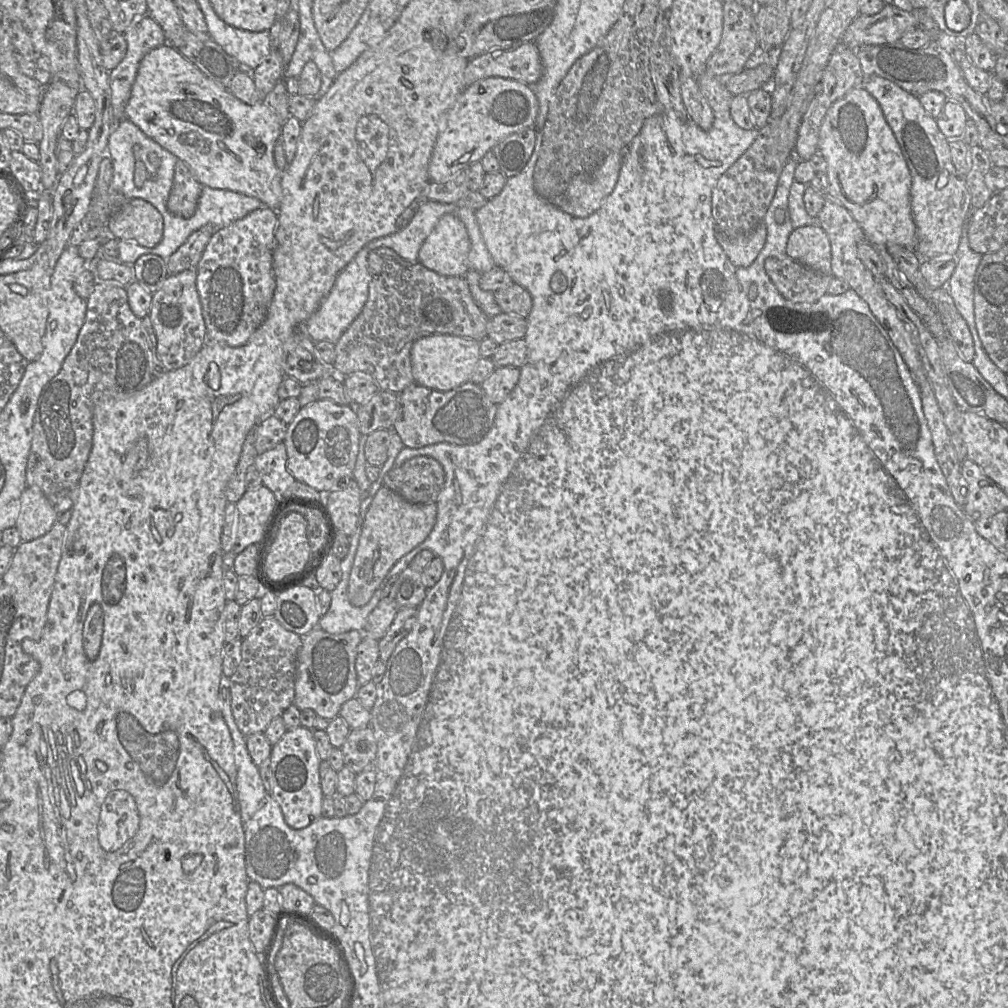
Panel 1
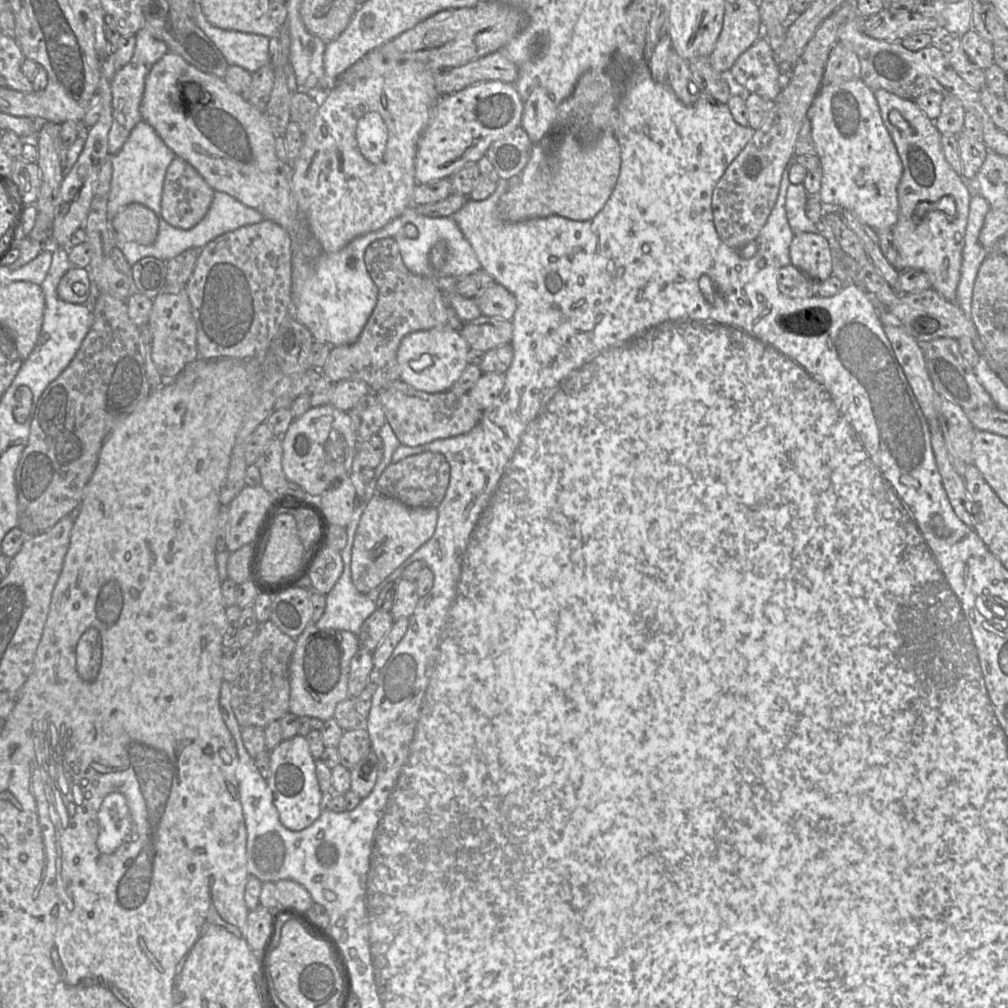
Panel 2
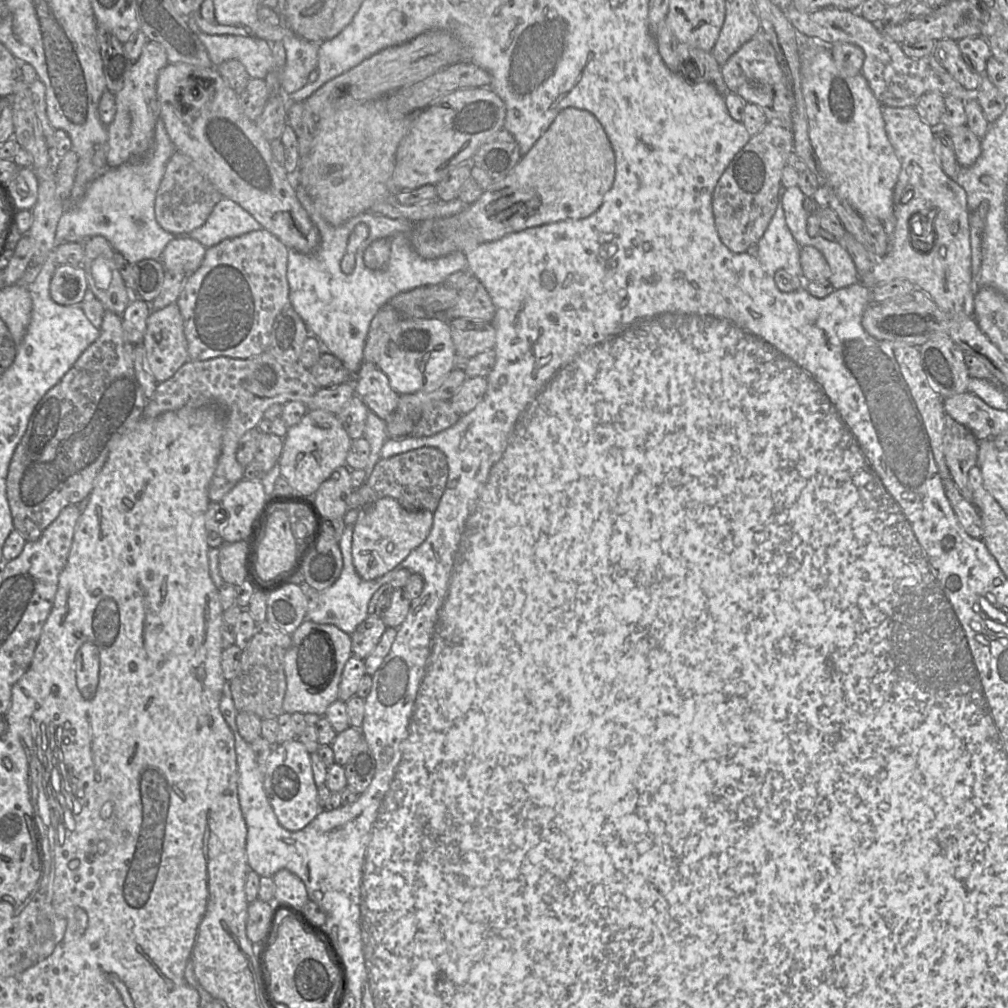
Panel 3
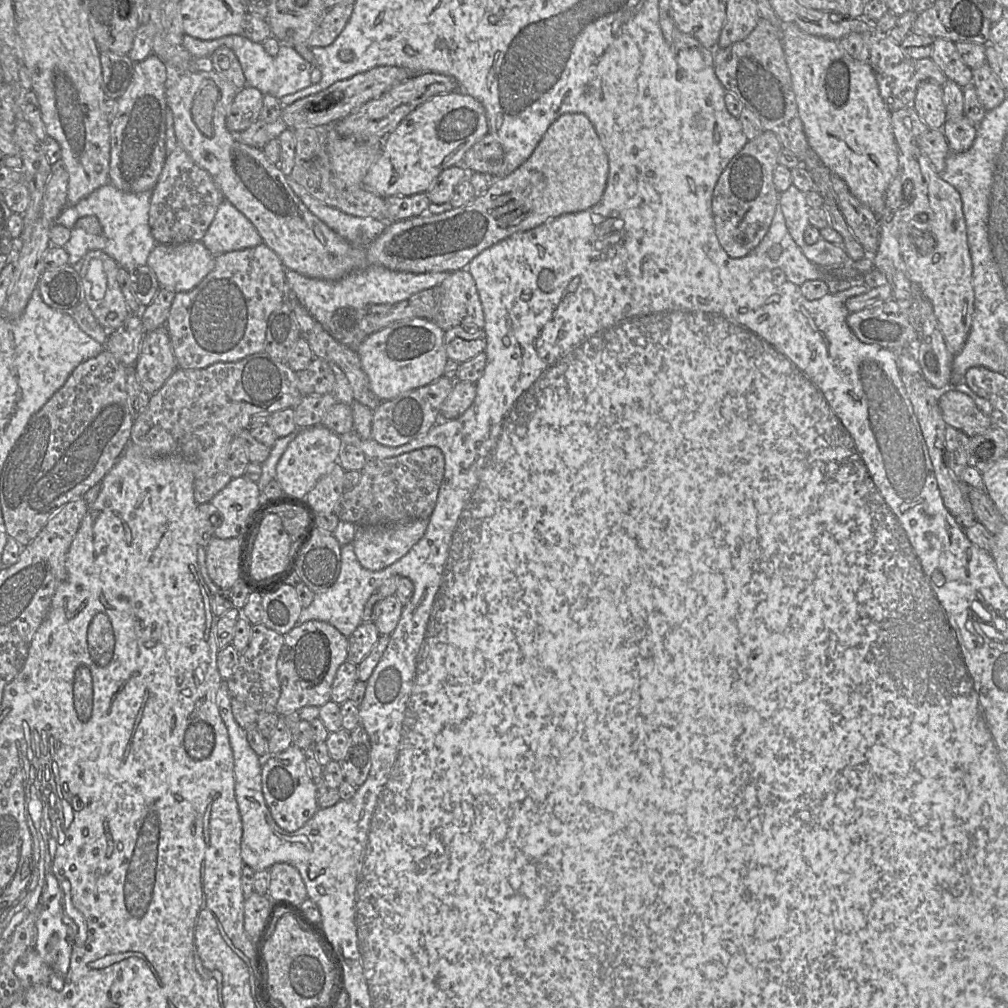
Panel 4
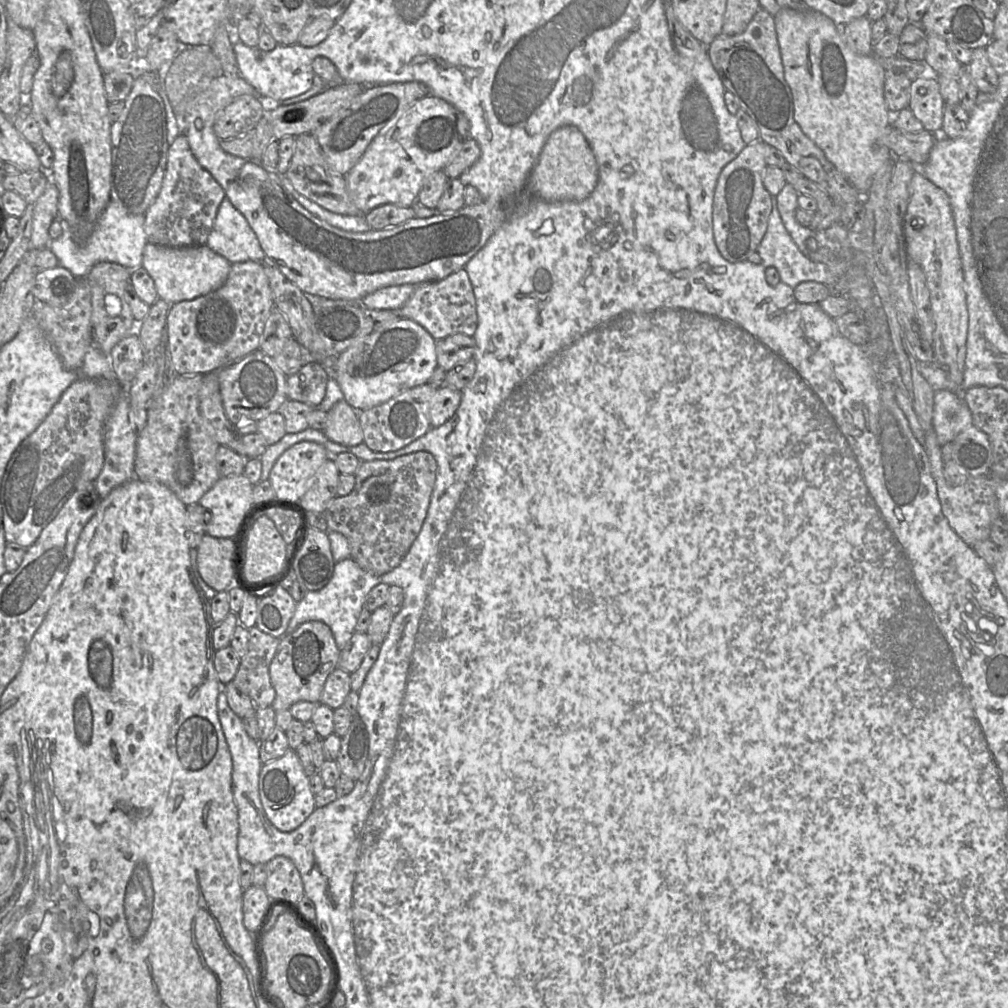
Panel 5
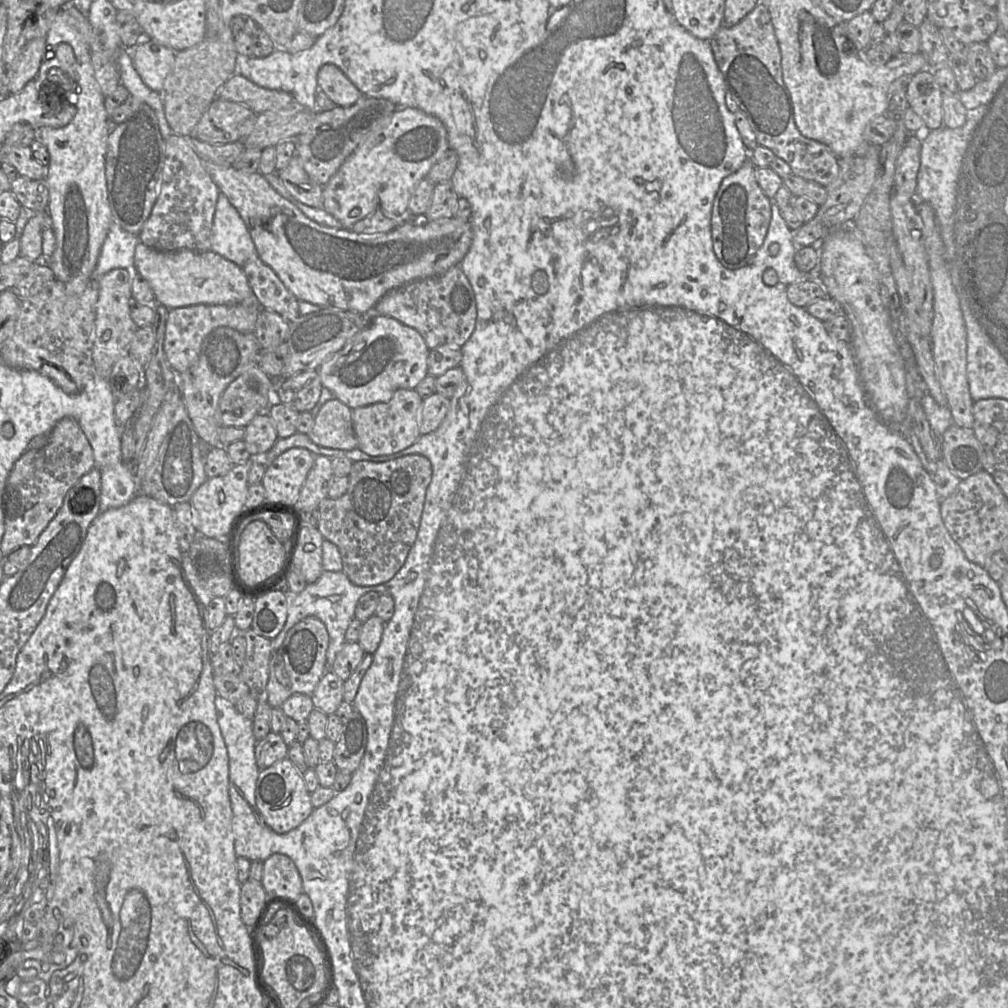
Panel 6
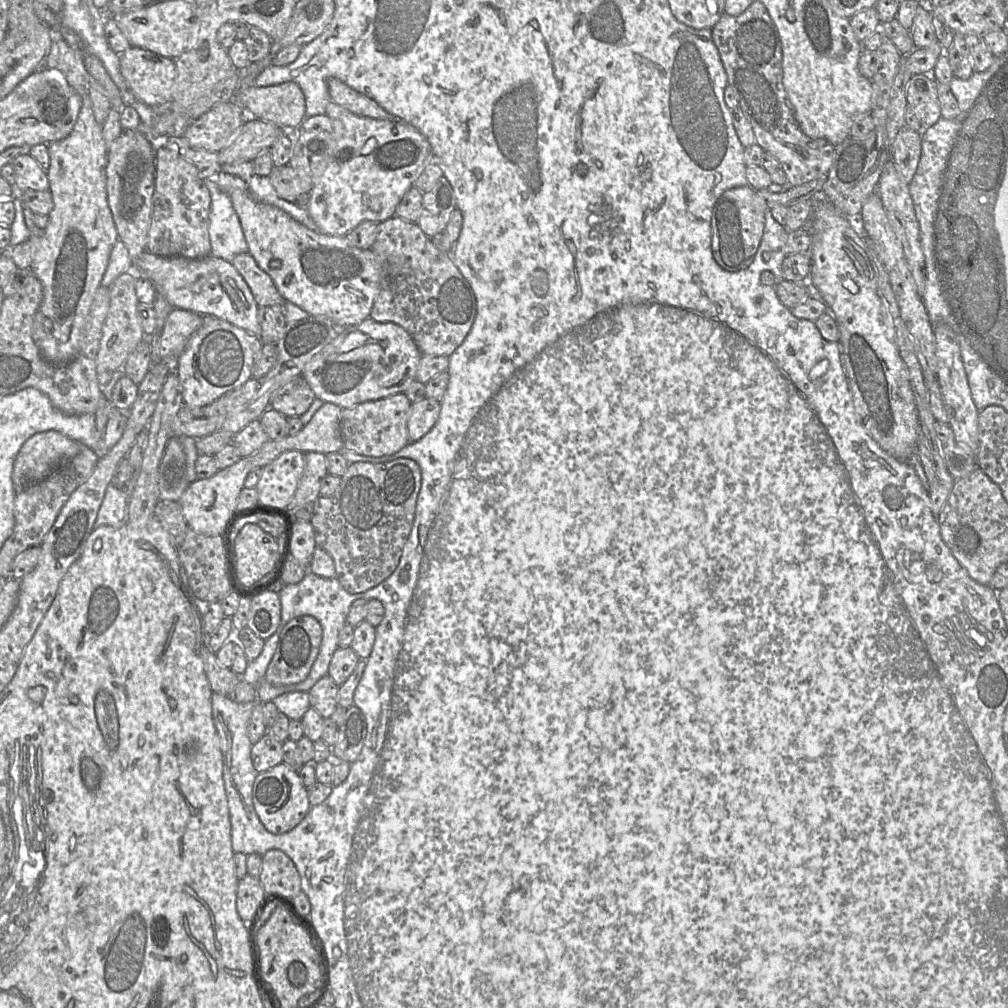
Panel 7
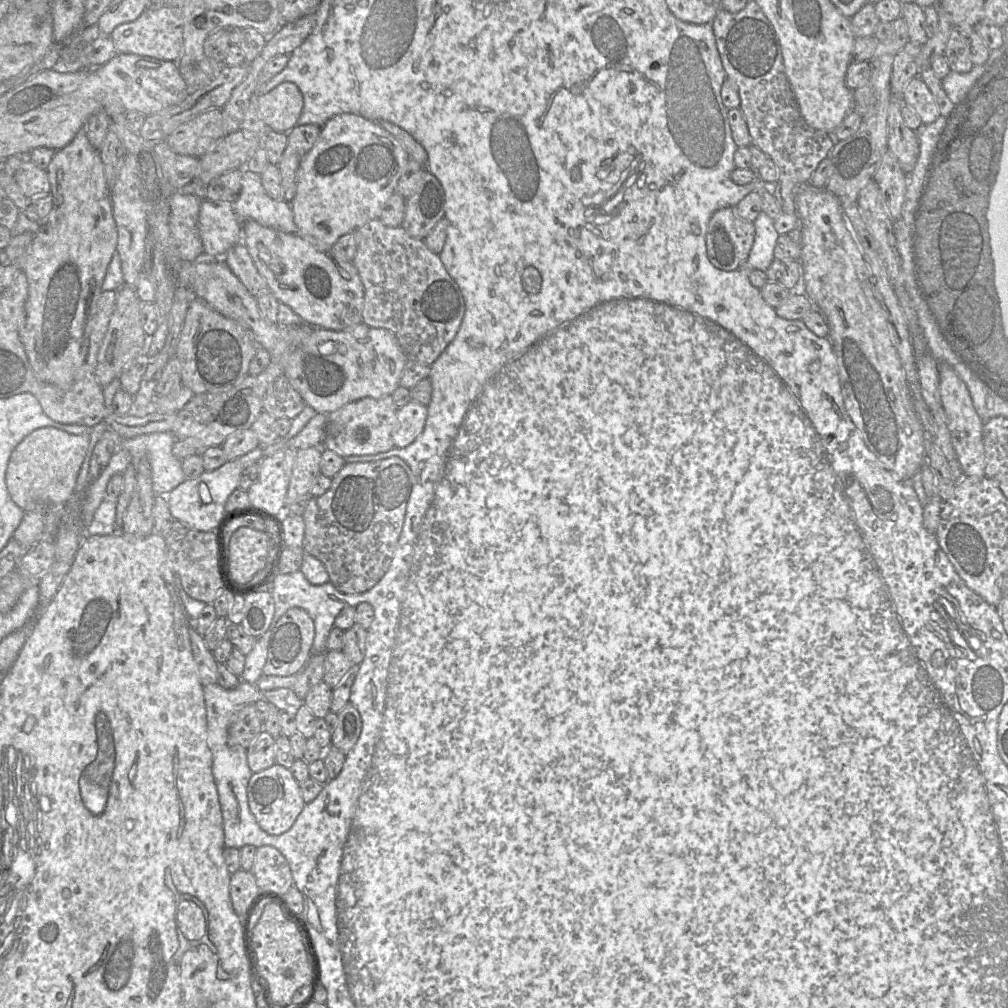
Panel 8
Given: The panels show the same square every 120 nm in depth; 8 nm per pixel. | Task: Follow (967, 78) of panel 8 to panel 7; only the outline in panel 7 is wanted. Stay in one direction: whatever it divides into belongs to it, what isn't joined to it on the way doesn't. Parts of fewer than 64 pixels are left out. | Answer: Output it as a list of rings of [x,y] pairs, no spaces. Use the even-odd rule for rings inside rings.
[[[1004,54],[994,55],[992,64],[983,72],[973,72],[968,79],[959,79],[954,77],[949,87],[955,96],[959,110],[968,111],[973,105],[985,83],[998,70],[1007,58]]]

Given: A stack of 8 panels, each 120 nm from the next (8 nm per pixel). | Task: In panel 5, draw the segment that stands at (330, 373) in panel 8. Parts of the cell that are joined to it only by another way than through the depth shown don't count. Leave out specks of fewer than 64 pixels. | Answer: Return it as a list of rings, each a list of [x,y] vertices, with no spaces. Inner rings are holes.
[[[400,318],[383,324],[341,352],[333,361],[331,375],[339,384],[347,403],[356,411],[368,409],[388,401],[407,389],[428,383],[438,367],[436,341],[419,323],[408,318]]]

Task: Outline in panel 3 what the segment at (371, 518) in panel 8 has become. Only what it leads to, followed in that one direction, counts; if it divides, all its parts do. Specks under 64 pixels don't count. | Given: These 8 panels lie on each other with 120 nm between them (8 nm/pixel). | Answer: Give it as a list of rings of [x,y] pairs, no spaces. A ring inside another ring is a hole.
[[[423,447],[420,449],[416,449],[413,451],[409,451],[403,454],[399,454],[396,456],[393,456],[391,458],[388,459],[380,459],[376,465],[373,468],[373,471],[371,473],[371,475],[366,479],[366,473],[365,473],[365,482],[359,487],[359,488],[355,488],[352,492],[352,494],[350,495],[349,498],[349,509],[361,509],[361,508],[365,508],[368,505],[374,503],[375,501],[379,500],[380,498],[383,497],[391,497],[393,499],[395,499],[402,507],[404,507],[407,510],[428,510],[431,512],[434,512],[436,510],[436,508],[438,507],[439,501],[444,493],[444,490],[446,488],[446,483],[448,480],[448,462],[447,462],[447,457],[446,455],[438,448],[436,447]]]

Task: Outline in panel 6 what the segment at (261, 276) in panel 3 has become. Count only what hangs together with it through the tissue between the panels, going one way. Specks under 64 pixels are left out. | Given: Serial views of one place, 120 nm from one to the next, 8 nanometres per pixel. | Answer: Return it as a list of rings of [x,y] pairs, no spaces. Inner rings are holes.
[[[255,295],[250,301],[231,305],[196,304],[170,309],[166,319],[164,351],[172,370],[180,375],[193,366],[205,338],[218,327],[227,326],[242,333],[254,333],[261,309]]]

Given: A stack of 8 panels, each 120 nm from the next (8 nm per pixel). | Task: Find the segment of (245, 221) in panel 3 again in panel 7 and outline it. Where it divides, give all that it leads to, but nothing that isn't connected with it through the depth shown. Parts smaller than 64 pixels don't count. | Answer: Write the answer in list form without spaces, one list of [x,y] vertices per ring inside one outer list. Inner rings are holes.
[[[206,178],[203,181],[211,196],[208,227],[210,254],[232,262],[237,255],[248,253],[240,220],[229,195],[219,188],[215,180]]]

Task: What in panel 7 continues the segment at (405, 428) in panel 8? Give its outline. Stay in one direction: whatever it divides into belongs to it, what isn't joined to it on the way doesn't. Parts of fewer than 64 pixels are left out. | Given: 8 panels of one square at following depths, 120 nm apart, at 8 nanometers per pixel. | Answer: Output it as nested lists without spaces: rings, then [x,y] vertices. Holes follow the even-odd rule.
[[[423,398],[412,403],[407,421],[409,442],[416,442],[424,437],[436,424],[441,412],[441,402]]]

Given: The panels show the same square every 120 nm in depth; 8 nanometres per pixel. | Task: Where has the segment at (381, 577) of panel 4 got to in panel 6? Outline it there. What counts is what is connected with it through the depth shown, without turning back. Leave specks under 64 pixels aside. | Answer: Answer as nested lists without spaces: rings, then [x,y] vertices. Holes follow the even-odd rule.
[[[323,571],[319,579],[314,583],[307,584],[302,592],[289,594],[287,620],[281,632],[271,640],[273,652],[278,650],[288,631],[295,624],[308,616],[315,616],[325,624],[329,634],[326,663],[327,670],[331,669],[338,652],[346,642],[345,633],[350,622],[355,618],[355,609],[358,600],[361,596],[372,590],[372,586],[353,584],[343,571]]]

